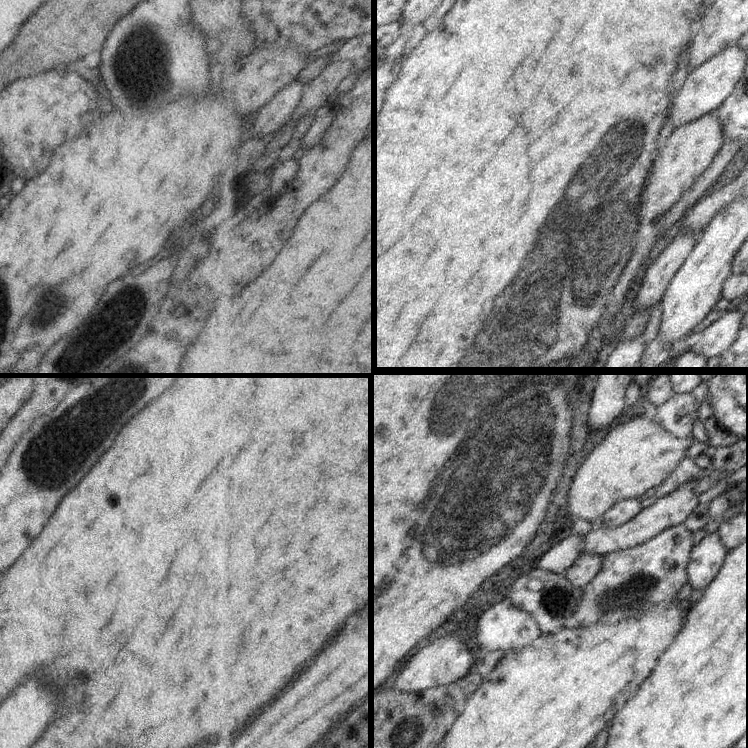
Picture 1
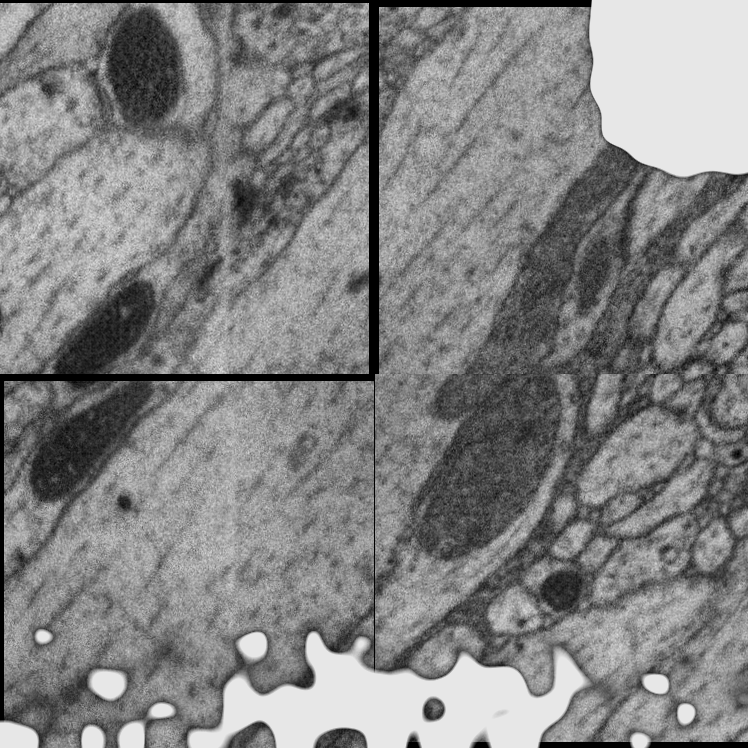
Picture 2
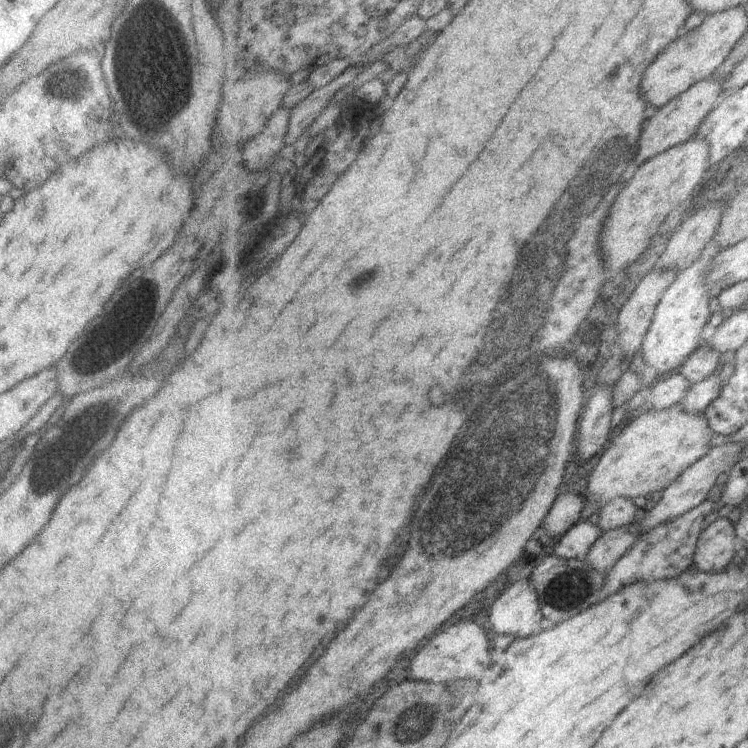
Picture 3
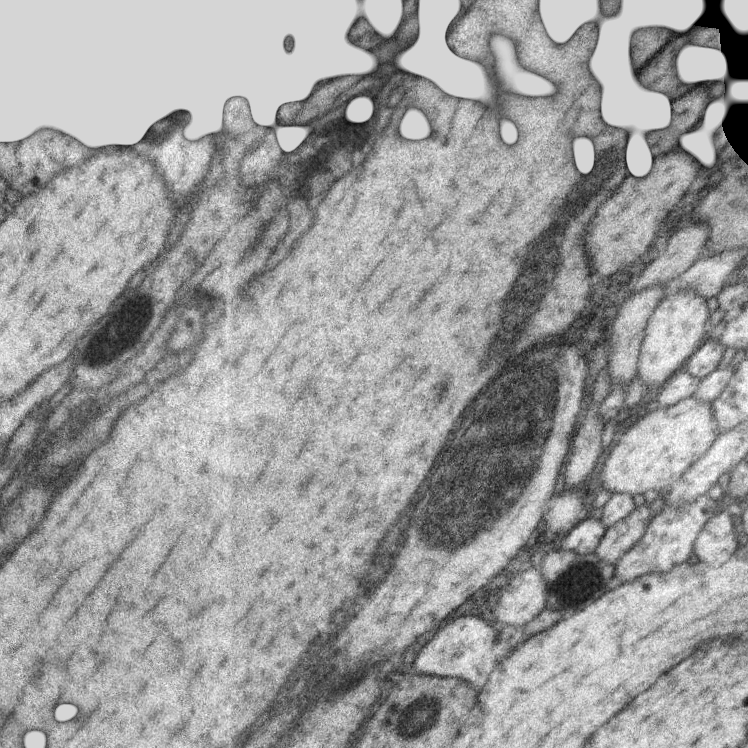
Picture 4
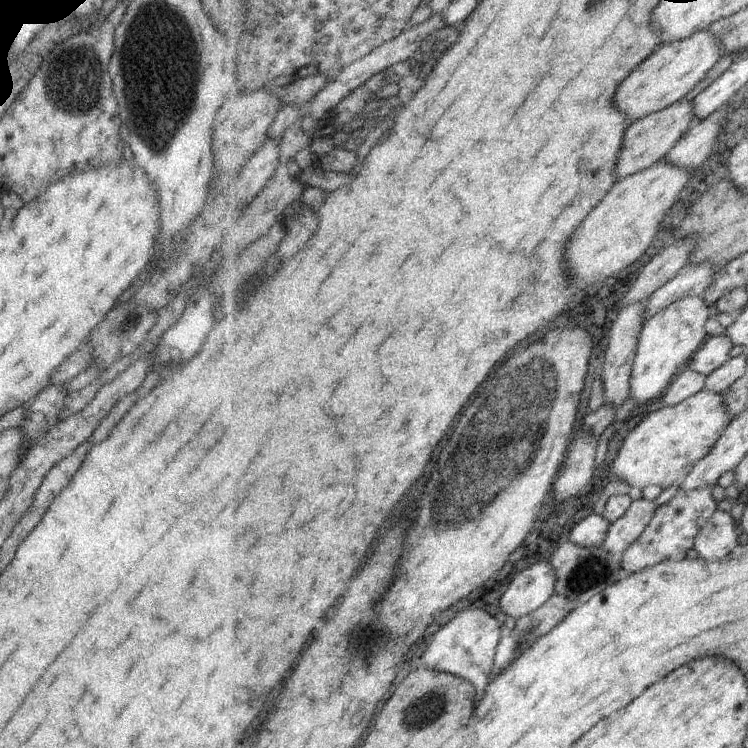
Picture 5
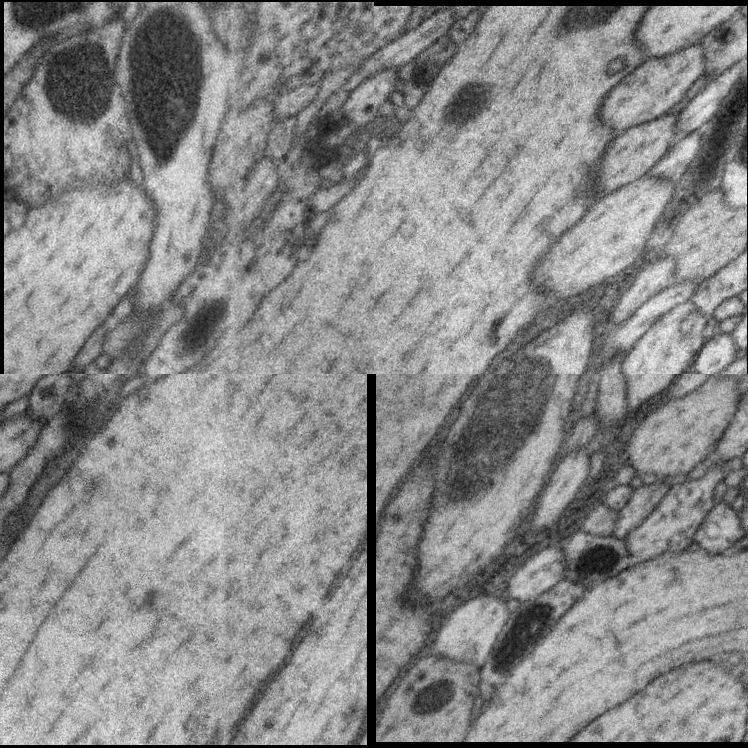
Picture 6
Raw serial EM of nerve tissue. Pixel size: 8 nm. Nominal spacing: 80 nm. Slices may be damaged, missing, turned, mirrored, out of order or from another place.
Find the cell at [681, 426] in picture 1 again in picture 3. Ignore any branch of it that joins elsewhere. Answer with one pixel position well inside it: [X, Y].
[703, 395]

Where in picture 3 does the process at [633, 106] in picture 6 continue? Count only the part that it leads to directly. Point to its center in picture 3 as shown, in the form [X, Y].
[692, 59]

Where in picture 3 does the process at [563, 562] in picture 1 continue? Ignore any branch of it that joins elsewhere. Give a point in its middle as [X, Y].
[576, 545]

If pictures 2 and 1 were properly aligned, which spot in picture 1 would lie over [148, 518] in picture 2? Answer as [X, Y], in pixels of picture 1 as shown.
[138, 515]

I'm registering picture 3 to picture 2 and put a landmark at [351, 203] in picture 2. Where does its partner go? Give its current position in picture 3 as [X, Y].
[356, 201]

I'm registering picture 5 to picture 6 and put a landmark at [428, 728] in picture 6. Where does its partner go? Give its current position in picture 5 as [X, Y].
[426, 735]

